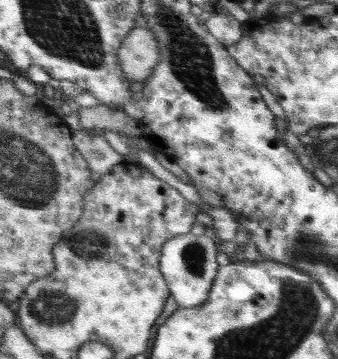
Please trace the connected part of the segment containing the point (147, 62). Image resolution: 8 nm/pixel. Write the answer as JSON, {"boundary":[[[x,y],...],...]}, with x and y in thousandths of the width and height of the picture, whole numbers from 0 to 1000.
{"boundary":[[[432,75],[391,78],[358,114],[346,156],[355,192],[385,231],[429,223],[473,173],[456,92]]]}

